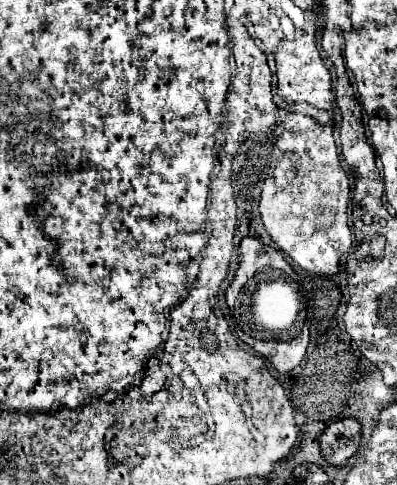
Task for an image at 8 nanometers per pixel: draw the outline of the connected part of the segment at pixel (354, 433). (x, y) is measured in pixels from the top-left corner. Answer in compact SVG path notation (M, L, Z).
M343 418L327 426L327 430L321 434L321 452L329 460L329 464L341 466L357 454L361 438L361 422L357 418Z

